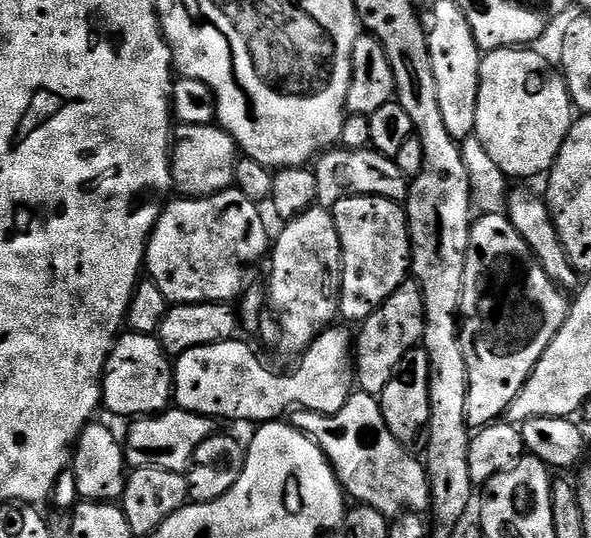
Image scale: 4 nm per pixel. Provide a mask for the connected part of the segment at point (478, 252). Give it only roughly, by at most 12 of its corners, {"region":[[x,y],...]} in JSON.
{"region":[[506,213],[472,221],[468,427],[506,415],[568,295]]}

